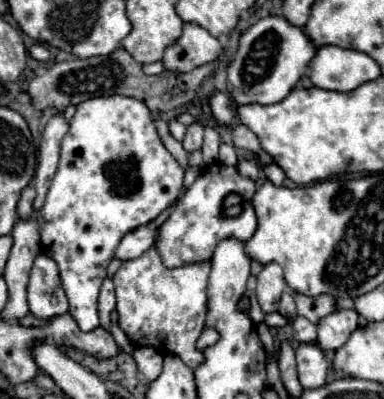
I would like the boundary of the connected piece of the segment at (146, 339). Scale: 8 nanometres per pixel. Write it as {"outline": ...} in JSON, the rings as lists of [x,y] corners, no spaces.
{"outline":[[[149,248],[143,256],[121,264],[113,276],[117,294],[119,328],[135,346],[153,346],[161,352],[179,356],[189,368],[203,362],[203,354],[195,348],[207,312],[207,276],[211,262],[187,264],[183,268],[165,268],[157,250]]]}

